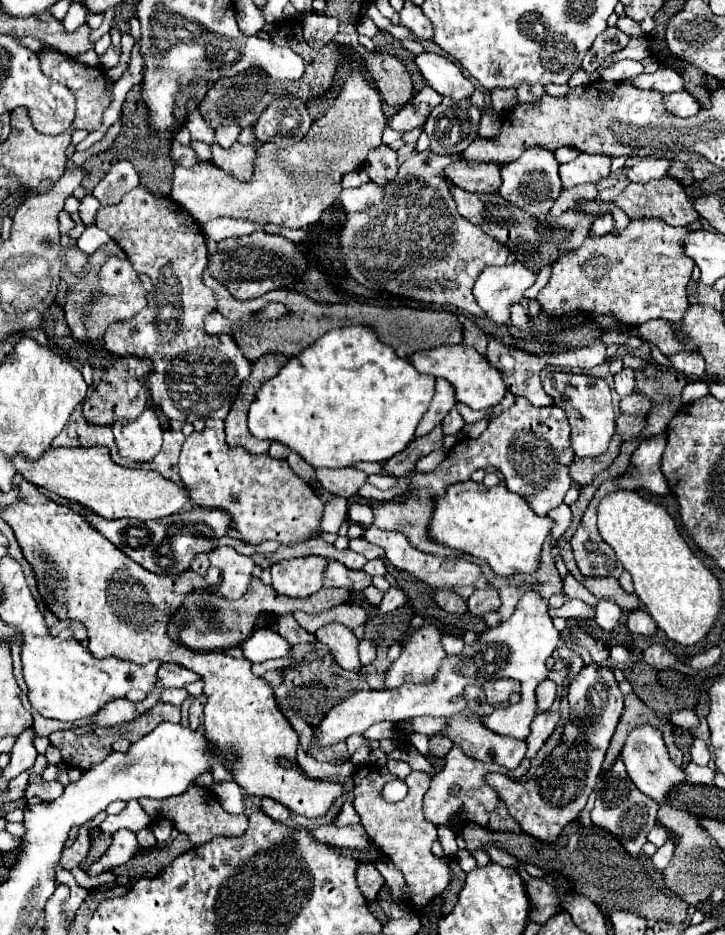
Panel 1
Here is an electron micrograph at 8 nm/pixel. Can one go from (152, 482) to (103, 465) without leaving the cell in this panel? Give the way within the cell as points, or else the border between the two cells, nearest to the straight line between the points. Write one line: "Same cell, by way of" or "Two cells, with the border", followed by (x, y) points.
Same cell, by way of (107, 476)

